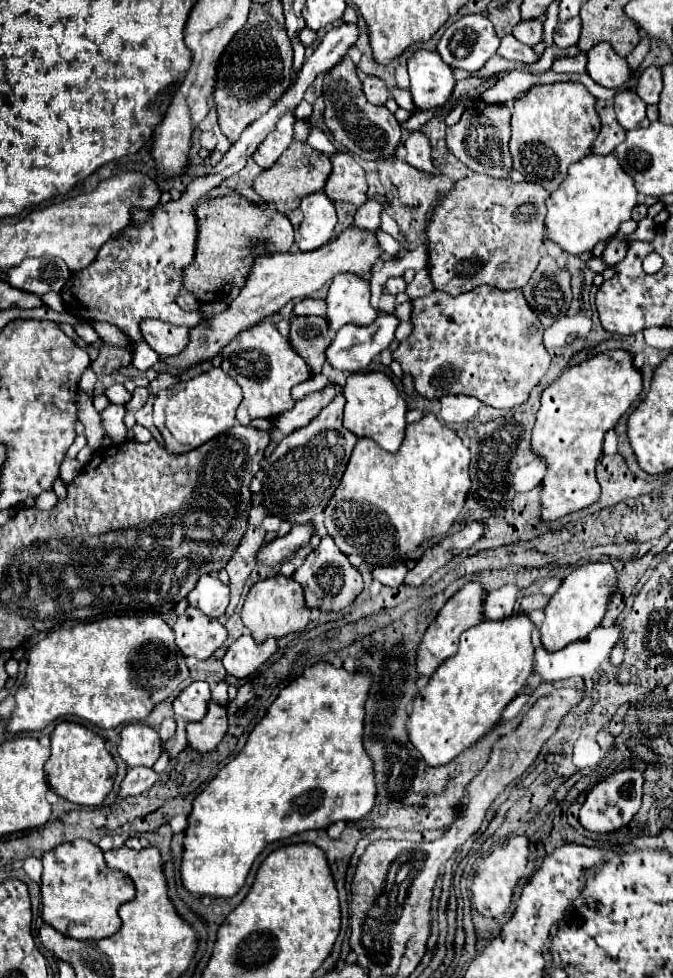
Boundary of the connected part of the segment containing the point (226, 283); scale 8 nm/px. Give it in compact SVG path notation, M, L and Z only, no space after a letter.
M241 194L201 202L195 208L195 216L199 226L197 250L193 264L183 270L183 286L187 292L195 294L199 302L223 300L233 286L243 286L247 276L245 266L253 260L249 252L253 244L263 242L269 252L287 252L295 240L293 226L285 214L271 208L261 208Z

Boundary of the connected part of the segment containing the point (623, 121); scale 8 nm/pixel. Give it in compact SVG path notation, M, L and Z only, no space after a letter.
M625 90L615 94L615 112L617 120L625 130L633 130L645 118L647 104L639 98L635 90Z

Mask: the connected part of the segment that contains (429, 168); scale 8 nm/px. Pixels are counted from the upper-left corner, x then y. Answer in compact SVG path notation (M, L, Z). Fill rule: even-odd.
M415 130L415 132L409 132L403 140L403 146L407 148L407 156L405 156L405 162L411 166L415 166L415 170L423 170L425 174L439 174L439 170L433 166L431 162L431 142L429 138Z

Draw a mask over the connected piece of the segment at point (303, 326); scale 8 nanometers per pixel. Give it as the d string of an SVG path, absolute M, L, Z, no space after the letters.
M295 316L291 320L289 342L293 350L309 364L313 374L319 374L325 364L325 350L331 344L331 334L321 316Z

